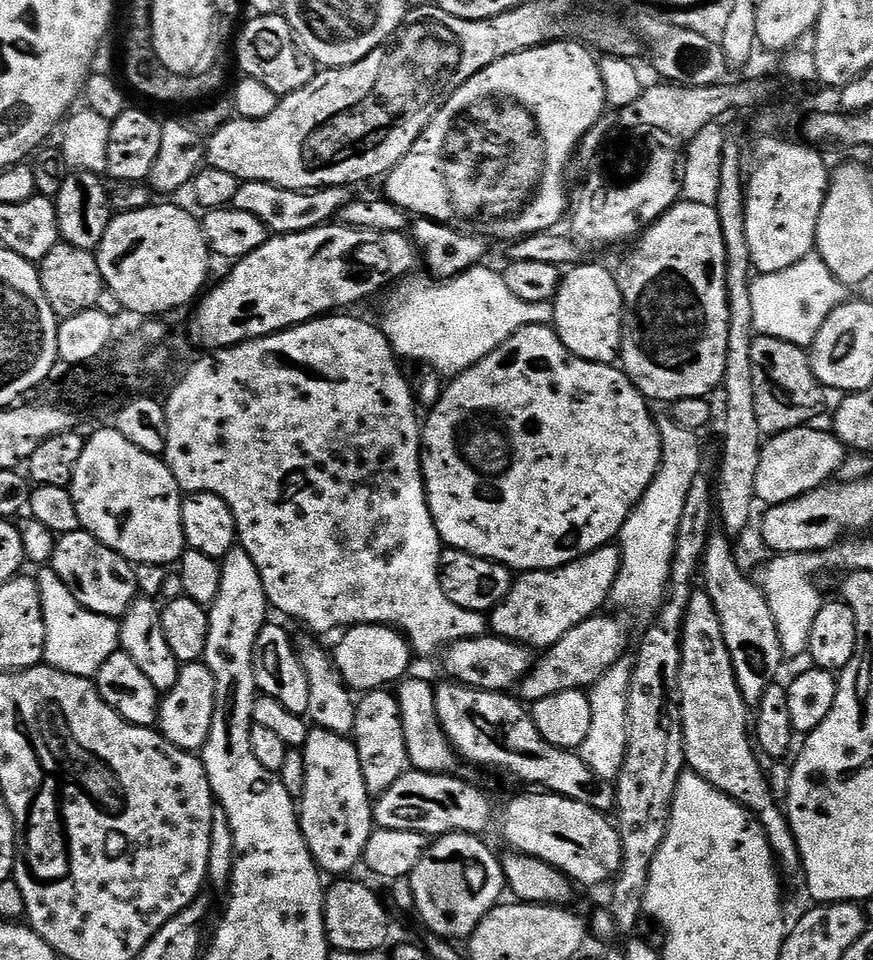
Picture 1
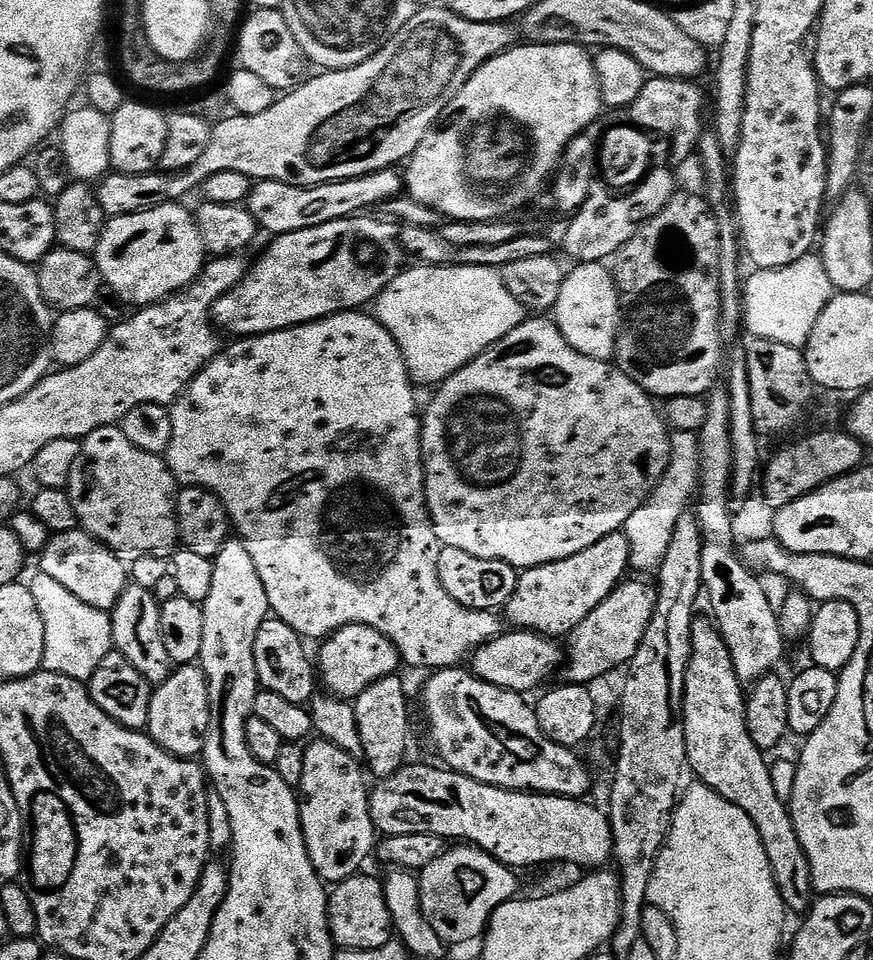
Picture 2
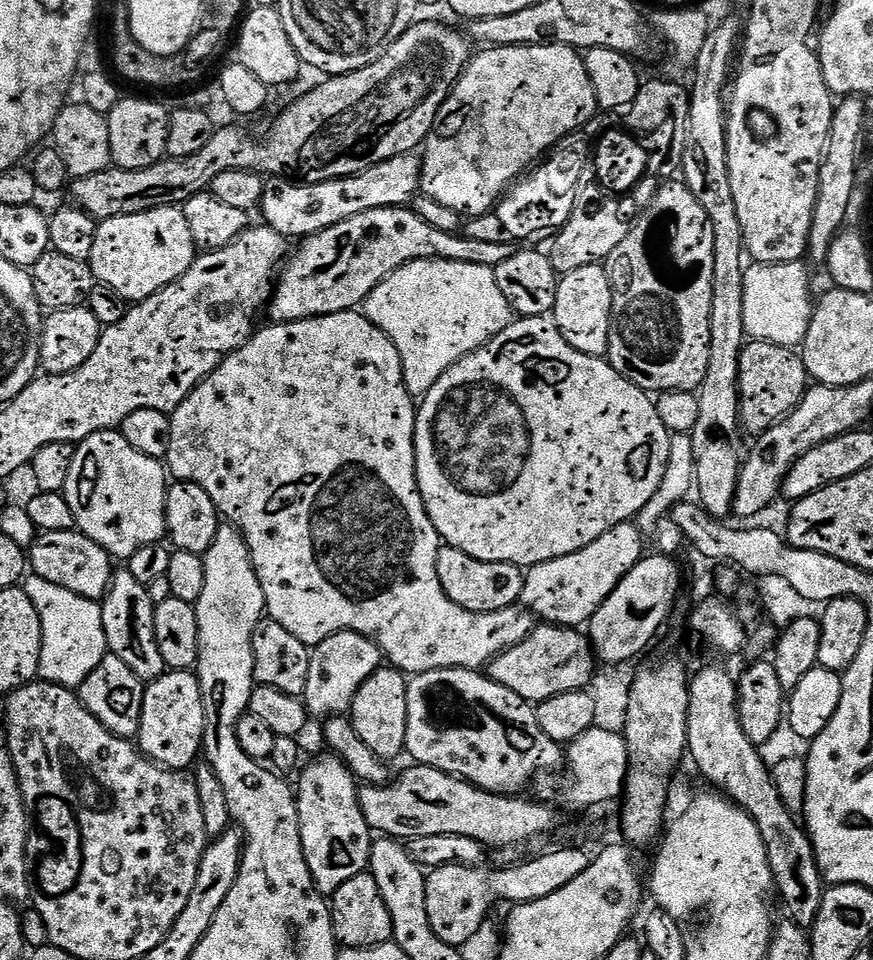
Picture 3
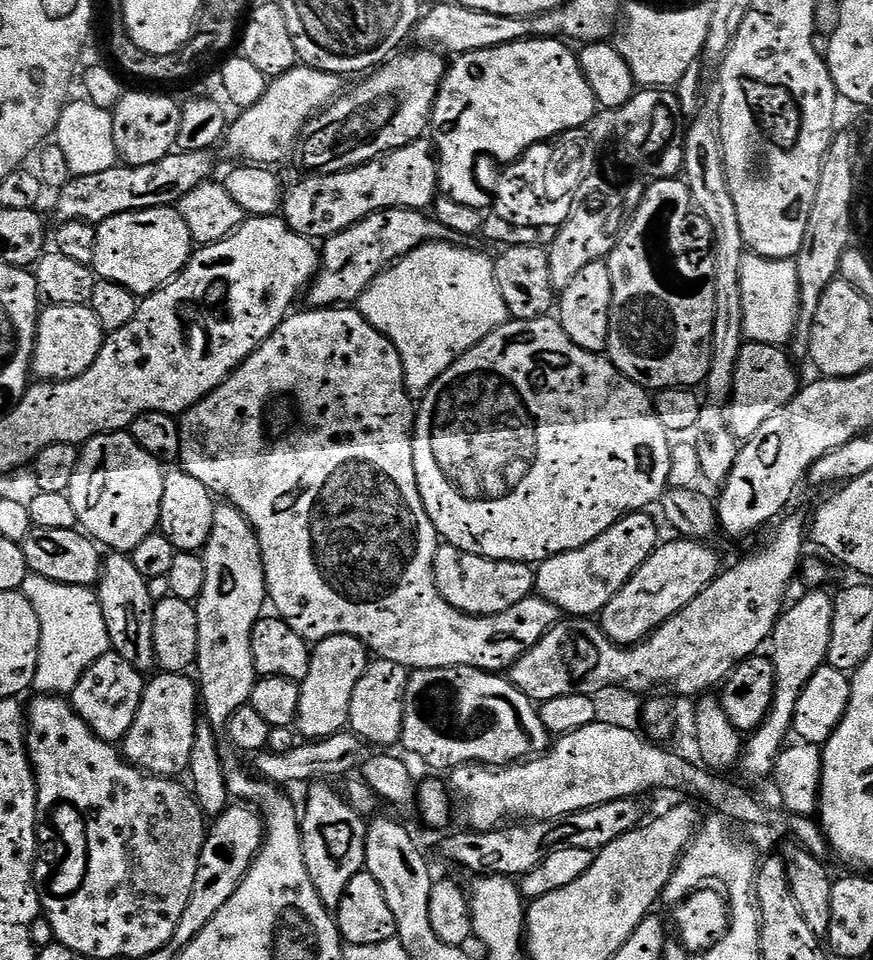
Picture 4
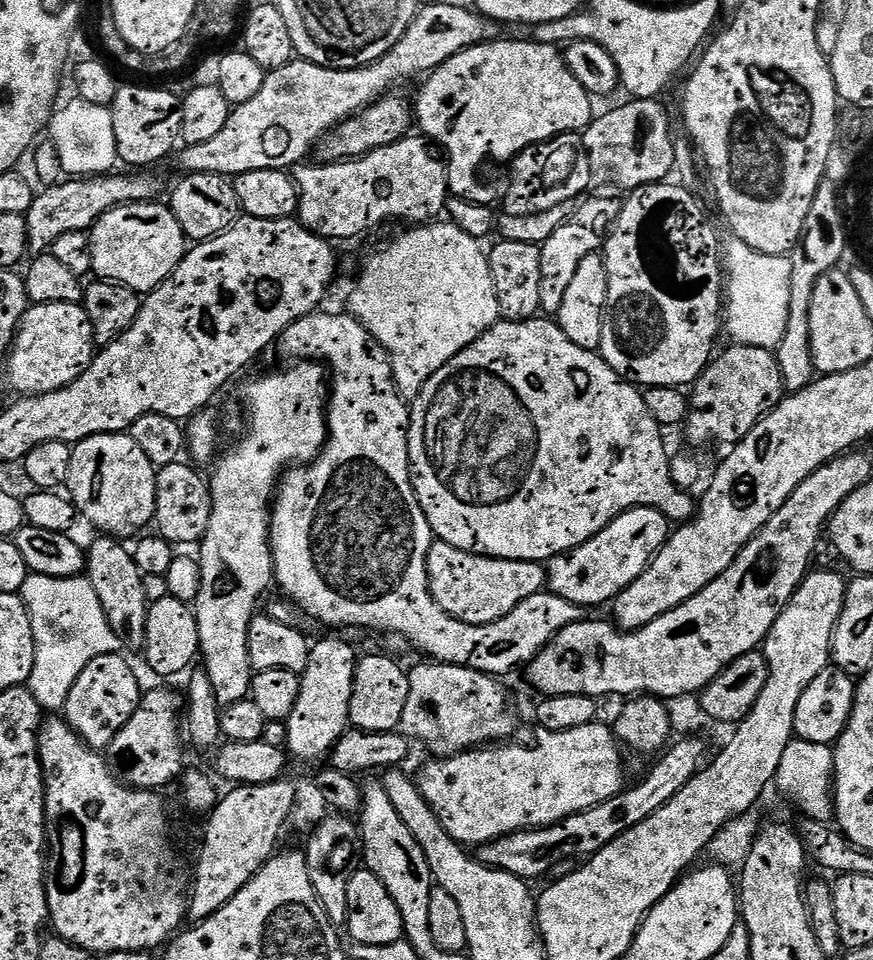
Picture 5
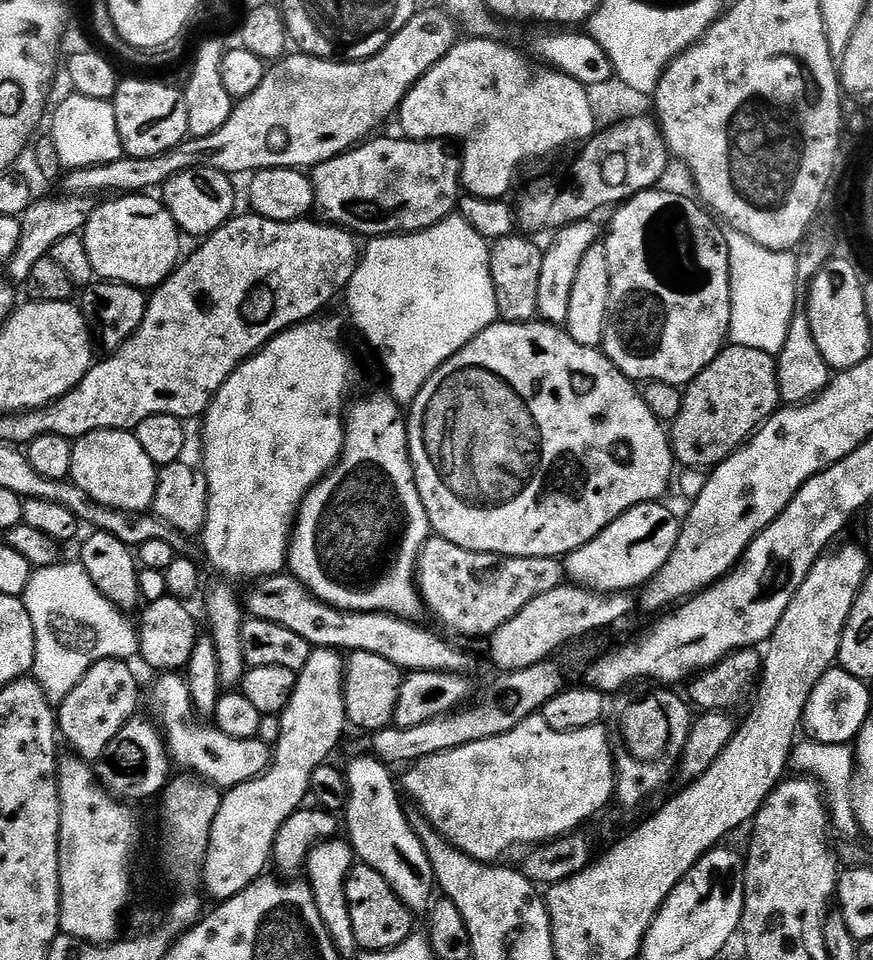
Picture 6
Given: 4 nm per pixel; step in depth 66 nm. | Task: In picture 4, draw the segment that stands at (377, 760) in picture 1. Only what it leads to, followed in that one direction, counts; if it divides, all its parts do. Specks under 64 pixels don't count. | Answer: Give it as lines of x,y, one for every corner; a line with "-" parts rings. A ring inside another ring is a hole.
373,659
368,669
358,678
358,686
354,686
354,694
350,698
348,724
351,731
360,737
361,741
372,744
401,743
400,735
404,729
404,695
408,689
409,669
398,662

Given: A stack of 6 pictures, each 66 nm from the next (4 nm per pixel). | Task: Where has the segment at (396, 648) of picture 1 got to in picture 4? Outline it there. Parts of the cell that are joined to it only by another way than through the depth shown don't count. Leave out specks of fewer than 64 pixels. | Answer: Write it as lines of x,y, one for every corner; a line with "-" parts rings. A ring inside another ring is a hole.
328,636
311,649
308,673
300,684
300,713
295,723
301,737
308,736
304,738
309,741
323,740
348,724
354,686
358,686
358,678
362,678
369,663
369,649
357,636

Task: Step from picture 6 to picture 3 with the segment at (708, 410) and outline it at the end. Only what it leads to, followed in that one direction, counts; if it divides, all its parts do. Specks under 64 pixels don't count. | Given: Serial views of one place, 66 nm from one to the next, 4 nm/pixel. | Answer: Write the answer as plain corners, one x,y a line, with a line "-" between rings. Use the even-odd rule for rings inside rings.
749,339
740,355
740,422
745,433
759,434
779,424
802,402
810,377
799,351
774,342

